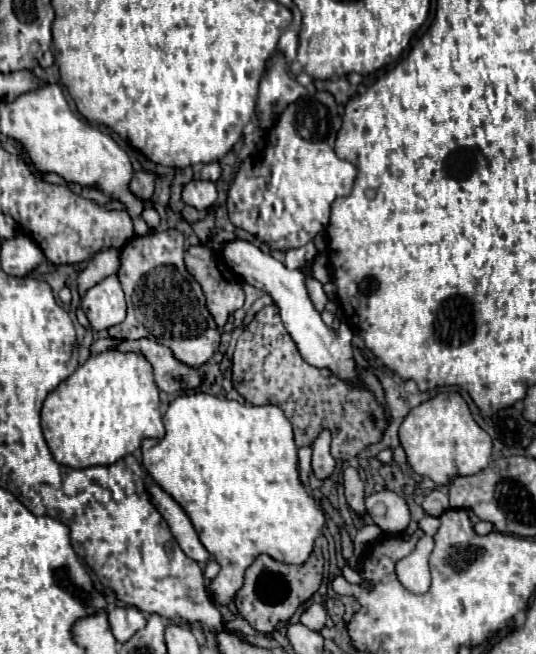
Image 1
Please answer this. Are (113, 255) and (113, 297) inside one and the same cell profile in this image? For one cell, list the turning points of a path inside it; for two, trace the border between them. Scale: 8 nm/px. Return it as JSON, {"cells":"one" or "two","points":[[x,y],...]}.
{"cells":"two","points":[[81,295],[84,295],[84,292],[86,292],[88,288],[95,286],[96,284],[98,284],[98,282],[104,280],[104,278],[117,274]]}

